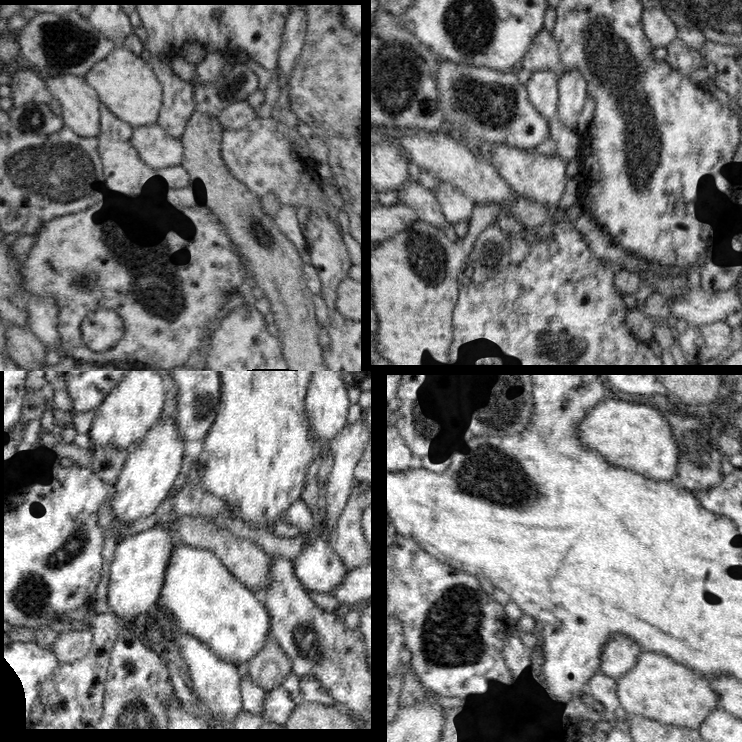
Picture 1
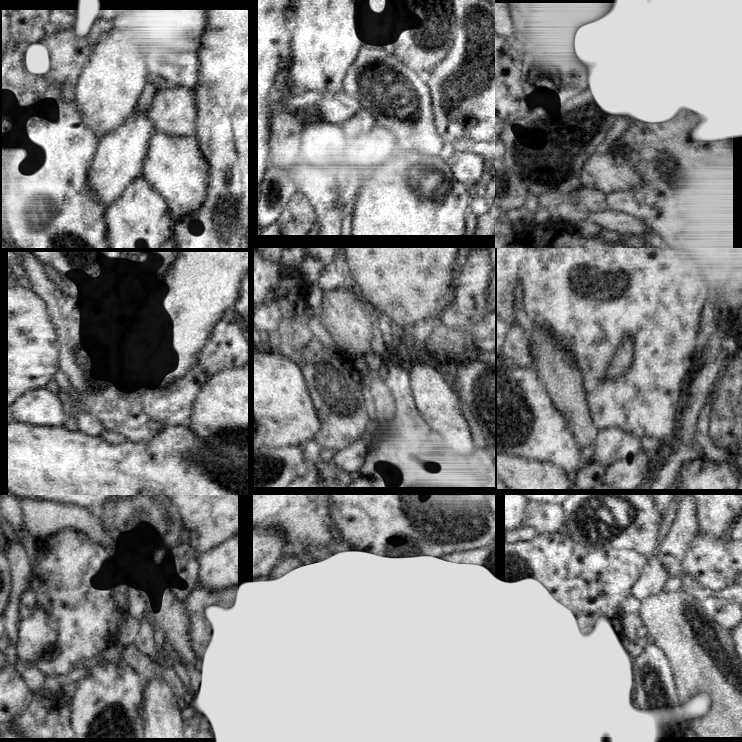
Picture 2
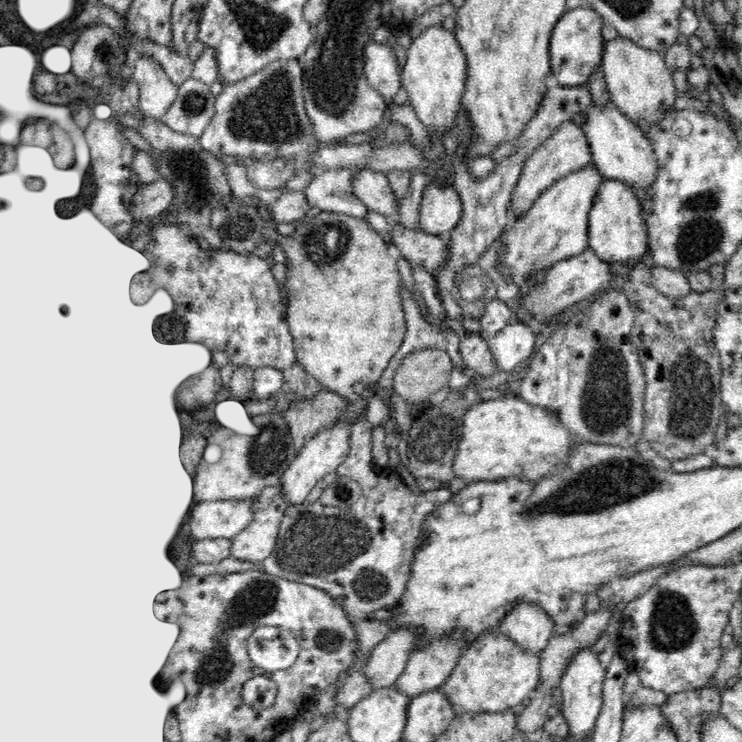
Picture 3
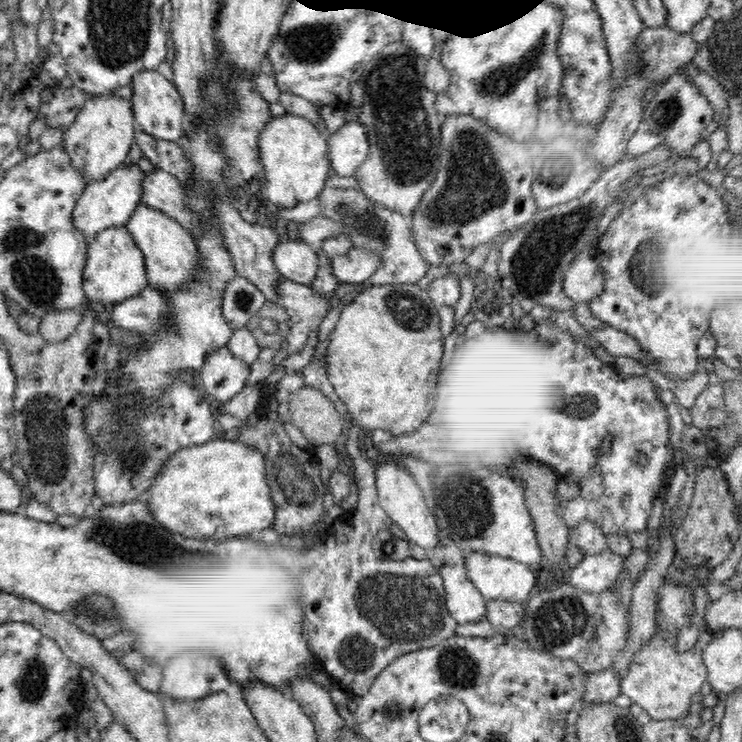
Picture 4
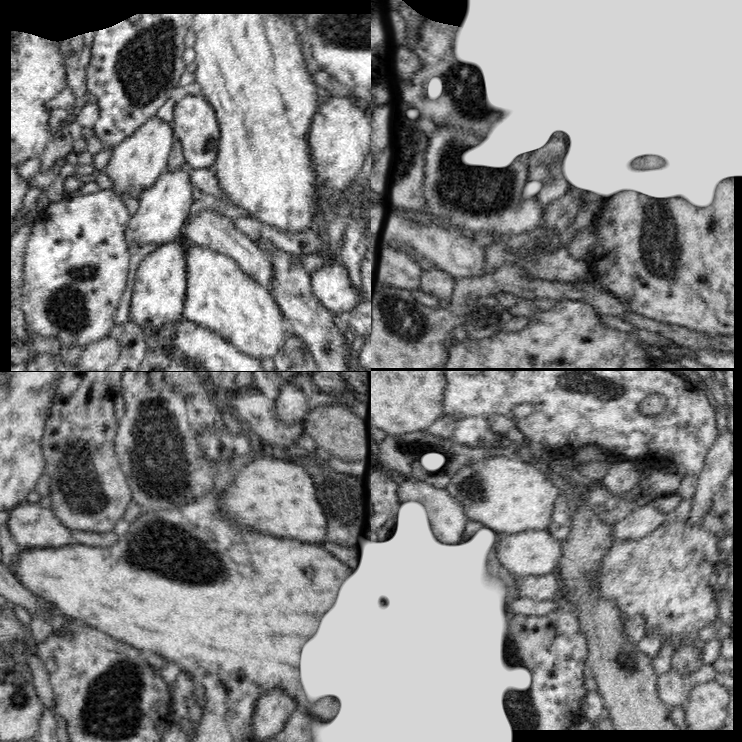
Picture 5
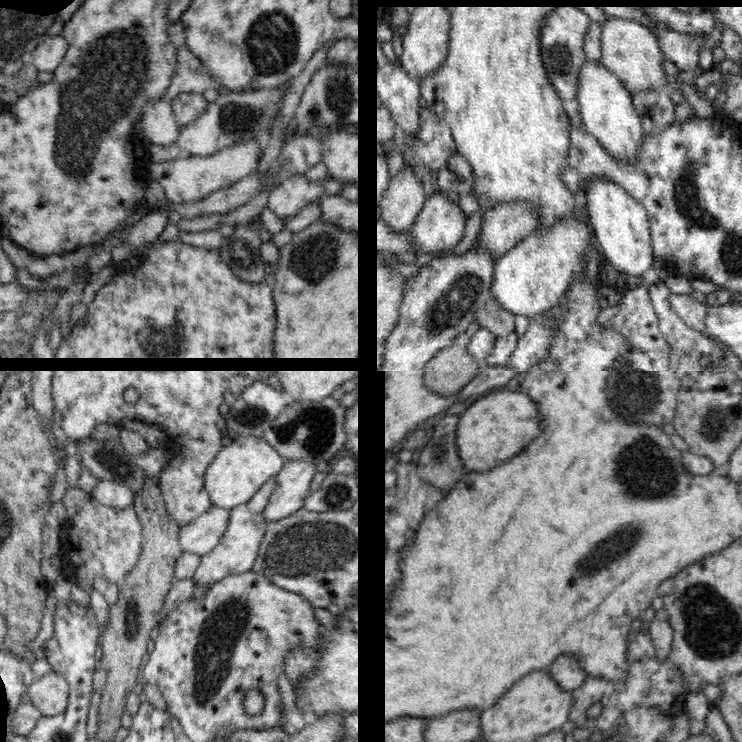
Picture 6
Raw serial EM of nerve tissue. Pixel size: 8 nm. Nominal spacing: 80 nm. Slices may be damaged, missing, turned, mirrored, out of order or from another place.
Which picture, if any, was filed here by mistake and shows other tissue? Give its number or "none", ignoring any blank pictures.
none

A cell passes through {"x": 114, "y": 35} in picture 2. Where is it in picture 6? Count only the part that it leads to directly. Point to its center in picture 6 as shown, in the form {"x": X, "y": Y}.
{"x": 631, "y": 54}

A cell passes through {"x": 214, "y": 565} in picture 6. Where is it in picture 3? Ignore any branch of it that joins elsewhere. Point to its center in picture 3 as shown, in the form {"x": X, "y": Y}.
{"x": 254, "y": 544}

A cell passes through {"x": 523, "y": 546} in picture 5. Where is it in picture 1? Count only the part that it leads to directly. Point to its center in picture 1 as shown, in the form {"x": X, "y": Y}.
{"x": 158, "y": 149}

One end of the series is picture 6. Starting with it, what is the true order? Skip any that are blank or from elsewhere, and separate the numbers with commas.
6, 1, 5, 3, 4, 2

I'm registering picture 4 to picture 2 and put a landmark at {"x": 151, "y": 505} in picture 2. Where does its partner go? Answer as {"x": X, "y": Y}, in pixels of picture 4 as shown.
{"x": 105, "y": 601}

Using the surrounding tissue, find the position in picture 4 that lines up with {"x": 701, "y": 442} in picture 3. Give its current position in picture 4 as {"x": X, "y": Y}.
{"x": 38, "y": 492}

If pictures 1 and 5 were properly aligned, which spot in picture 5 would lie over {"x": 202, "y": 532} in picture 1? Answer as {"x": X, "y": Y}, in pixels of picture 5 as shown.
{"x": 224, "y": 243}

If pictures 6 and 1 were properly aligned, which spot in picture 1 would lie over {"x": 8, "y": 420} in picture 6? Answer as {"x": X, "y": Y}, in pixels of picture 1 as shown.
{"x": 334, "y": 42}

